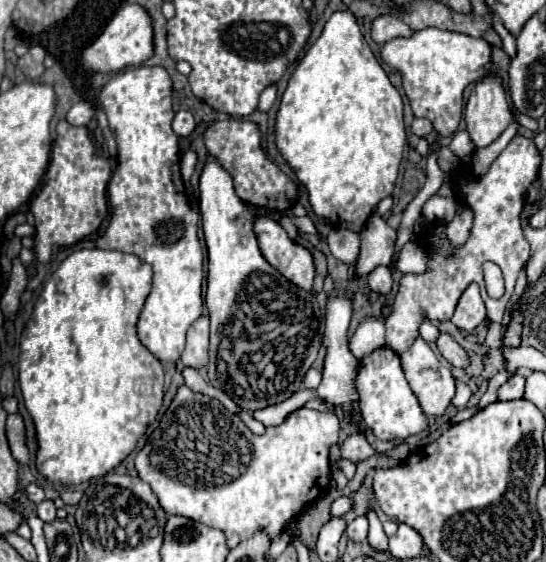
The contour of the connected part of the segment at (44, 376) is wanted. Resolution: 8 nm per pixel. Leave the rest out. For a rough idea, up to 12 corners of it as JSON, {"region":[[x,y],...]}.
{"region":[[79,249],[19,339],[37,469],[113,471],[159,413],[153,269]]}

